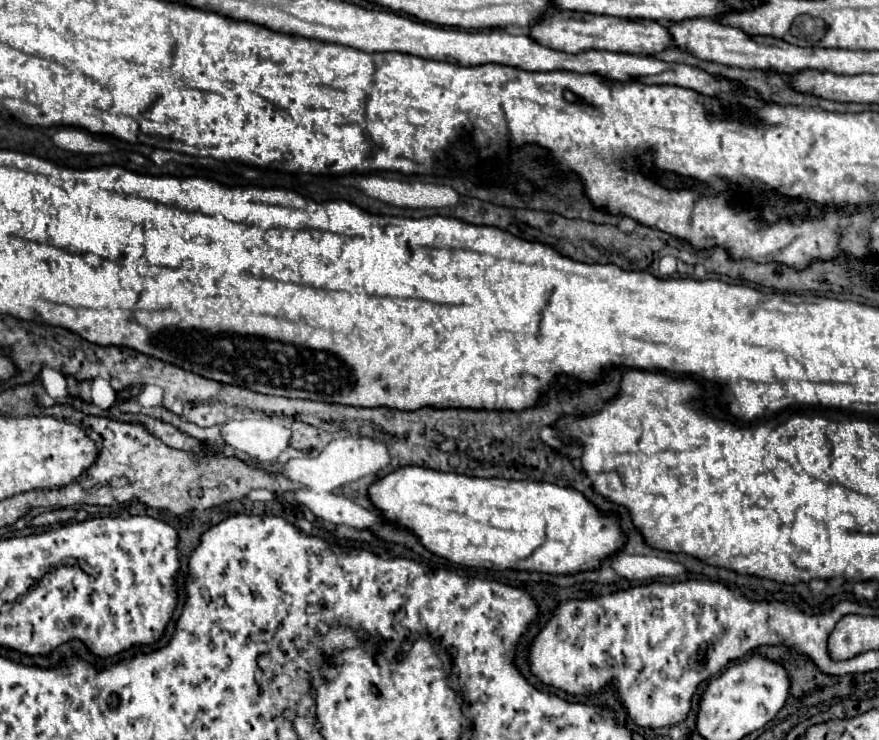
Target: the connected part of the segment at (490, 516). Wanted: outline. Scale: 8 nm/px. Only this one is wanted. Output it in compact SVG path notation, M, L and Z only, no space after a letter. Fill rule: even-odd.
M403 466L389 472L377 484L369 486L371 504L383 514L383 520L407 530L435 556L463 566L489 570L527 570L547 574L575 574L593 570L601 560L621 550L625 534L609 516L599 516L593 504L575 488L561 488L547 482L473 478L455 472L441 472L423 466Z

